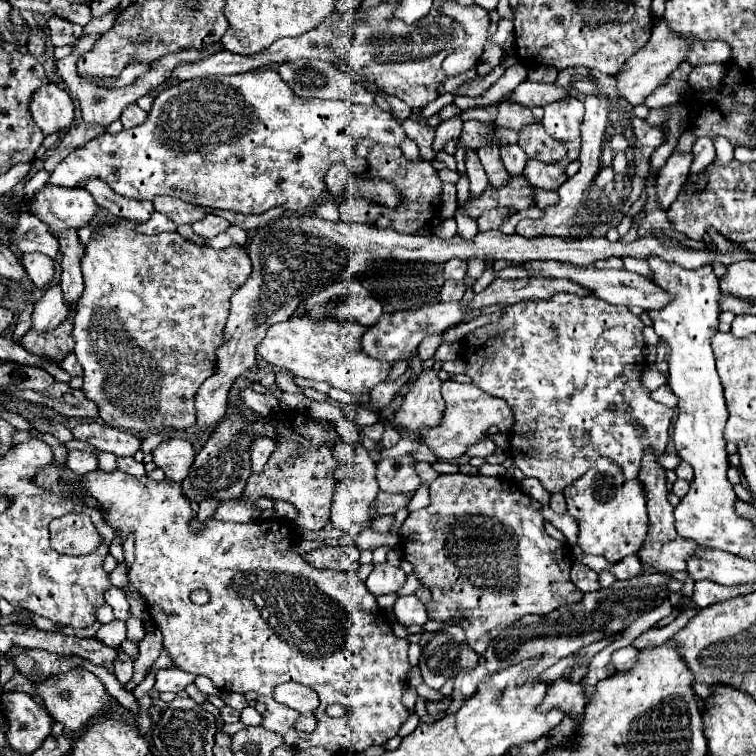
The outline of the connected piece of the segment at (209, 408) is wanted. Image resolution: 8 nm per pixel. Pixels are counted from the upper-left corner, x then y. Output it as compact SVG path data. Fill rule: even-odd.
M290 215L290 217L282 217L274 223L268 223L266 227L262 227L256 237L250 241L248 245L248 255L252 259L252 275L248 277L248 281L232 295L232 307L230 307L230 317L226 323L226 337L228 341L218 347L216 351L216 373L212 377L208 377L198 393L196 393L196 411L198 411L198 427L212 427L224 413L226 413L226 397L228 391L234 383L234 379L238 375L242 375L246 369L256 365L256 345L266 337L266 331L270 325L280 323L280 321L288 321L288 317L294 315L294 311L300 307L300 303L312 295L314 291L320 291L322 287L336 283L336 281L344 281L350 279L356 273L366 271L368 267L372 267L376 261L396 261L396 263L410 263L410 261L428 261L428 263L446 263L450 259L506 259L506 261L528 261L528 259L554 259L554 261L562 261L562 263L572 263L576 267L588 267L598 259L606 259L606 257L624 257L624 255L634 255L634 257L648 257L650 253L656 253L668 261L676 261L686 269L698 269L702 265L712 265L714 261L730 265L738 259L742 259L742 255L720 255L718 251L708 251L708 249L686 249L684 245L662 245L656 239L648 237L642 241L634 241L628 245L622 245L620 241L610 243L606 237L586 237L586 239L558 239L558 237L536 237L536 239L526 239L522 235L504 235L496 229L492 231L484 231L478 233L472 241L462 239L460 235L452 237L452 239L438 239L432 235L404 235L404 233L396 233L394 229L376 229L370 225L358 225L358 223L332 223L332 221L324 221L312 215Z

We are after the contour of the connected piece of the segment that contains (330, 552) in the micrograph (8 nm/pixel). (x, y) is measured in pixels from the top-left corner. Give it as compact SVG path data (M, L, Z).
M350 541L348 545L338 545L338 547L318 547L310 553L304 555L308 563L312 563L312 567L316 569L336 569L336 571L348 571L352 563L358 561L360 551L354 545L354 541Z

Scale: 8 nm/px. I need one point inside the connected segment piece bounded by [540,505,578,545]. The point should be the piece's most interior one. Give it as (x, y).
(563, 521)

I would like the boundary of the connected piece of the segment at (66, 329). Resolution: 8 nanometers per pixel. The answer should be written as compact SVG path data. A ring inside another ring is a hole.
M74 311L68 313L68 317L52 329L52 333L36 333L36 329L30 329L22 337L22 345L36 353L36 355L46 355L54 361L62 361L72 349L74 349L74 337L72 337L72 327L74 327Z

